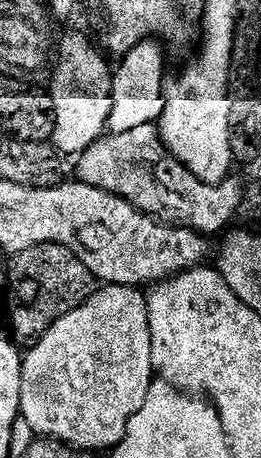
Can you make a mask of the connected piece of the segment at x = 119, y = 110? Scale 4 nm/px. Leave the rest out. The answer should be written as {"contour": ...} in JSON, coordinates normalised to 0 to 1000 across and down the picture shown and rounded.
{"contour":[[[556,87],[529,94],[506,111],[471,120],[456,129],[460,146],[441,146],[429,164],[433,175],[433,234],[421,236],[410,282],[437,293],[502,288],[513,279],[544,279],[594,269],[609,260],[613,242],[625,238],[628,183],[636,159],[628,162],[628,116],[632,103],[598,87]]]}

